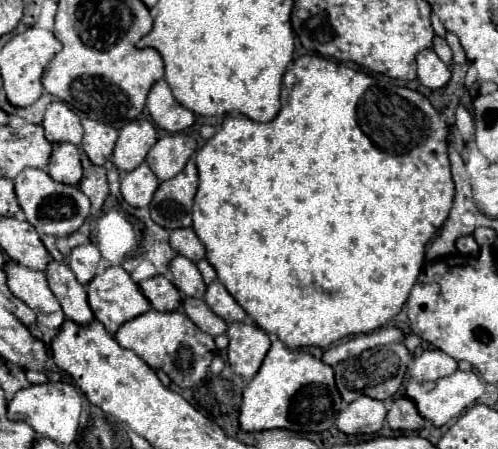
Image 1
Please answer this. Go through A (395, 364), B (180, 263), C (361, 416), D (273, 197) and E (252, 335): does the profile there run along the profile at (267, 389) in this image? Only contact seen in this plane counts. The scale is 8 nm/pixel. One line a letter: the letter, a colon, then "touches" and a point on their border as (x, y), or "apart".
A: touches (336, 388)
B: apart
C: touches (338, 414)
D: touches (287, 346)
E: touches (262, 359)

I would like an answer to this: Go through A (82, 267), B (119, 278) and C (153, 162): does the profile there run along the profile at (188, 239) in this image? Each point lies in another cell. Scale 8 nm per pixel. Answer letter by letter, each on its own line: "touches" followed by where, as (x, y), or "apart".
A: apart
B: apart
C: apart

